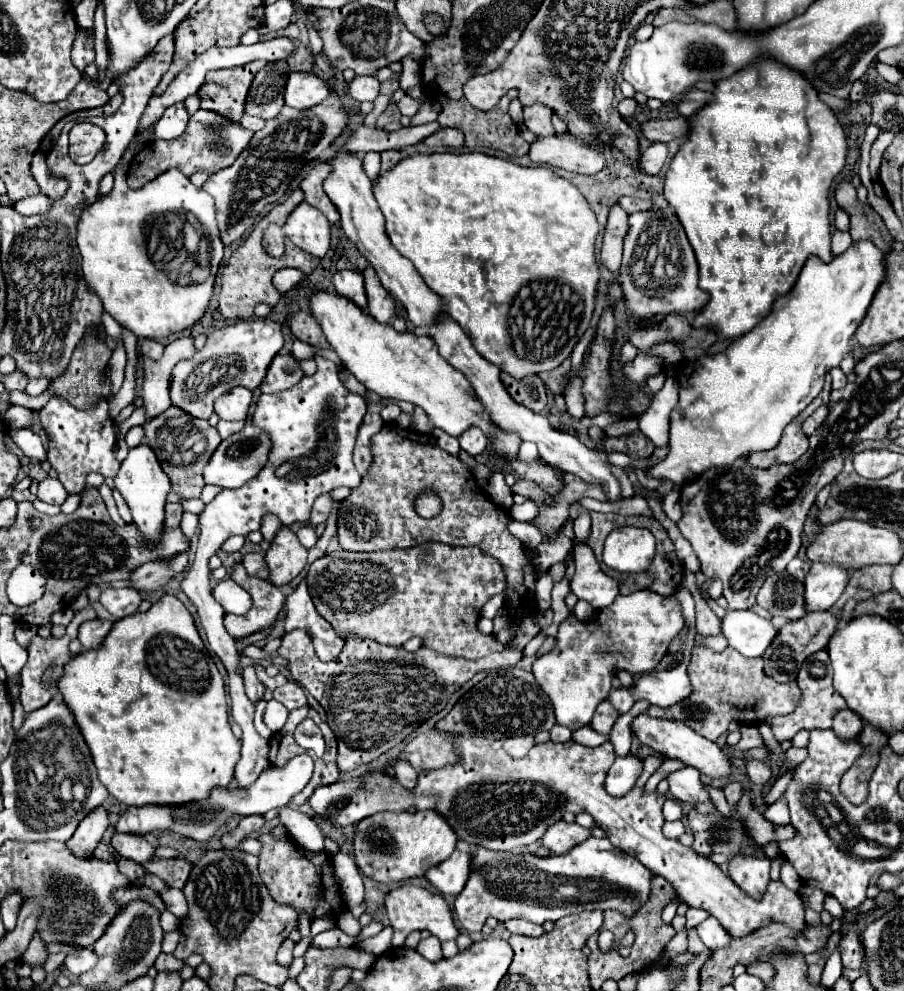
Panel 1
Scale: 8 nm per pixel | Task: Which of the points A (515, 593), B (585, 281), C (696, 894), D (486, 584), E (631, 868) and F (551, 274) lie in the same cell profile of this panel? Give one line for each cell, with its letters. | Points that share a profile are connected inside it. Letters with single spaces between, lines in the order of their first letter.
A
B F
C
D
E

